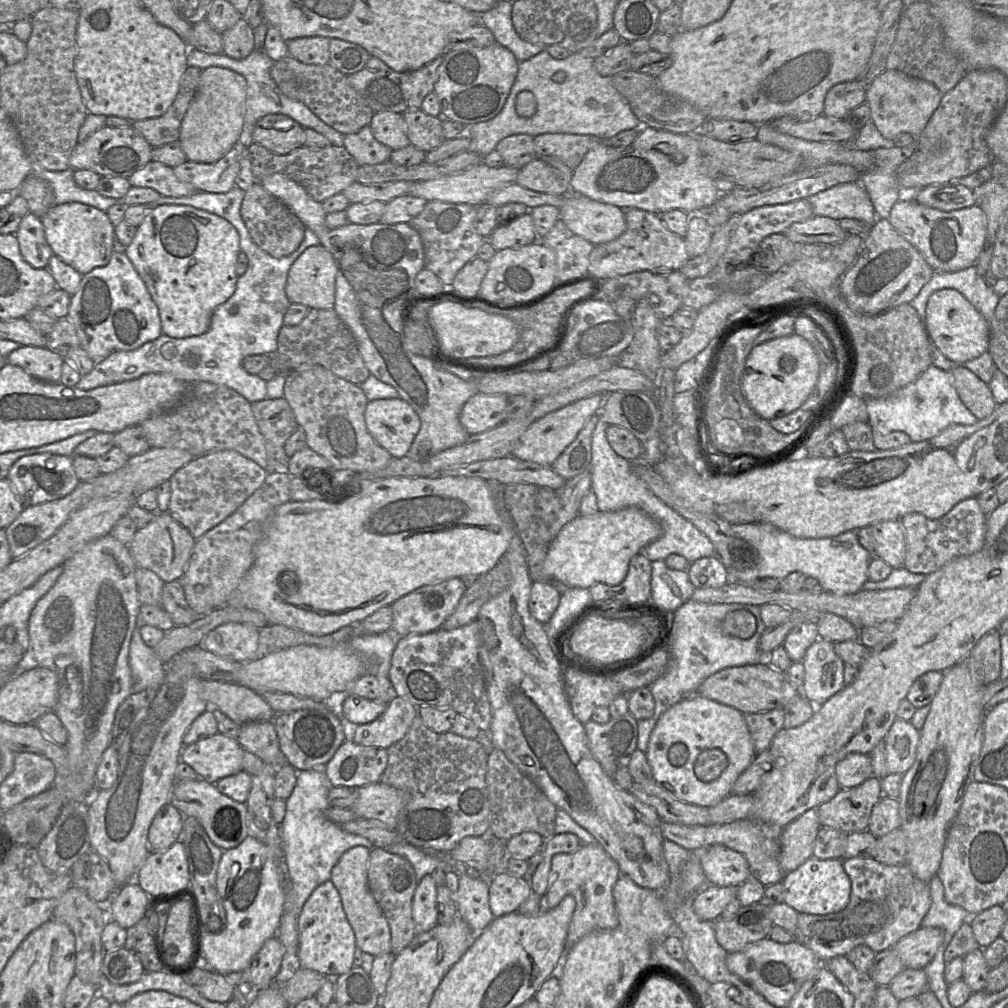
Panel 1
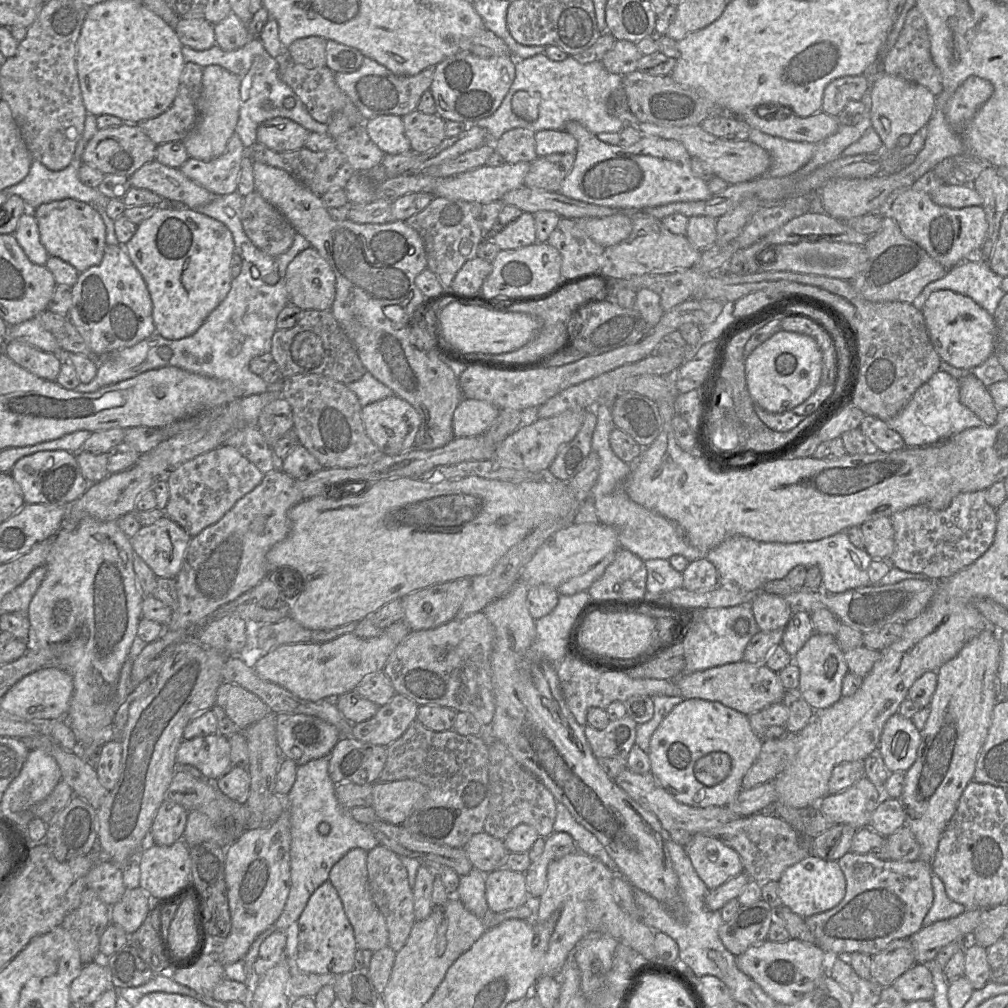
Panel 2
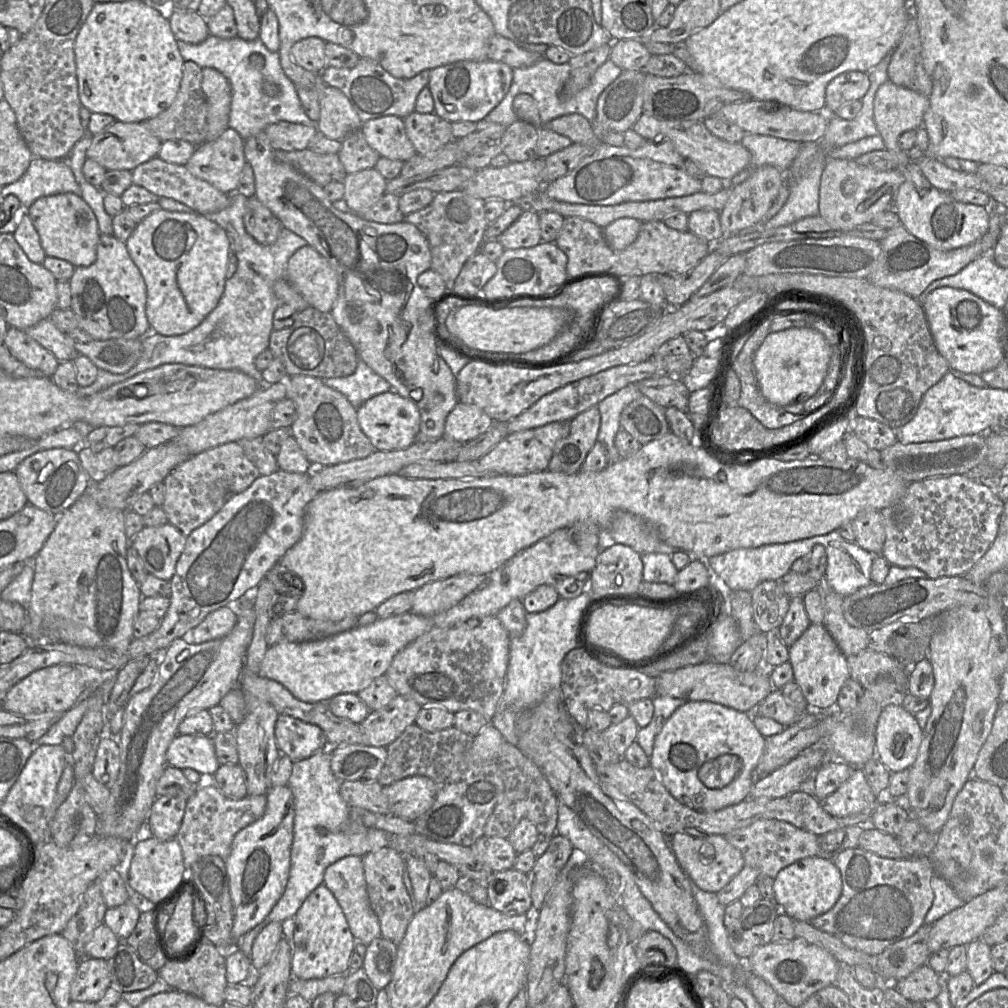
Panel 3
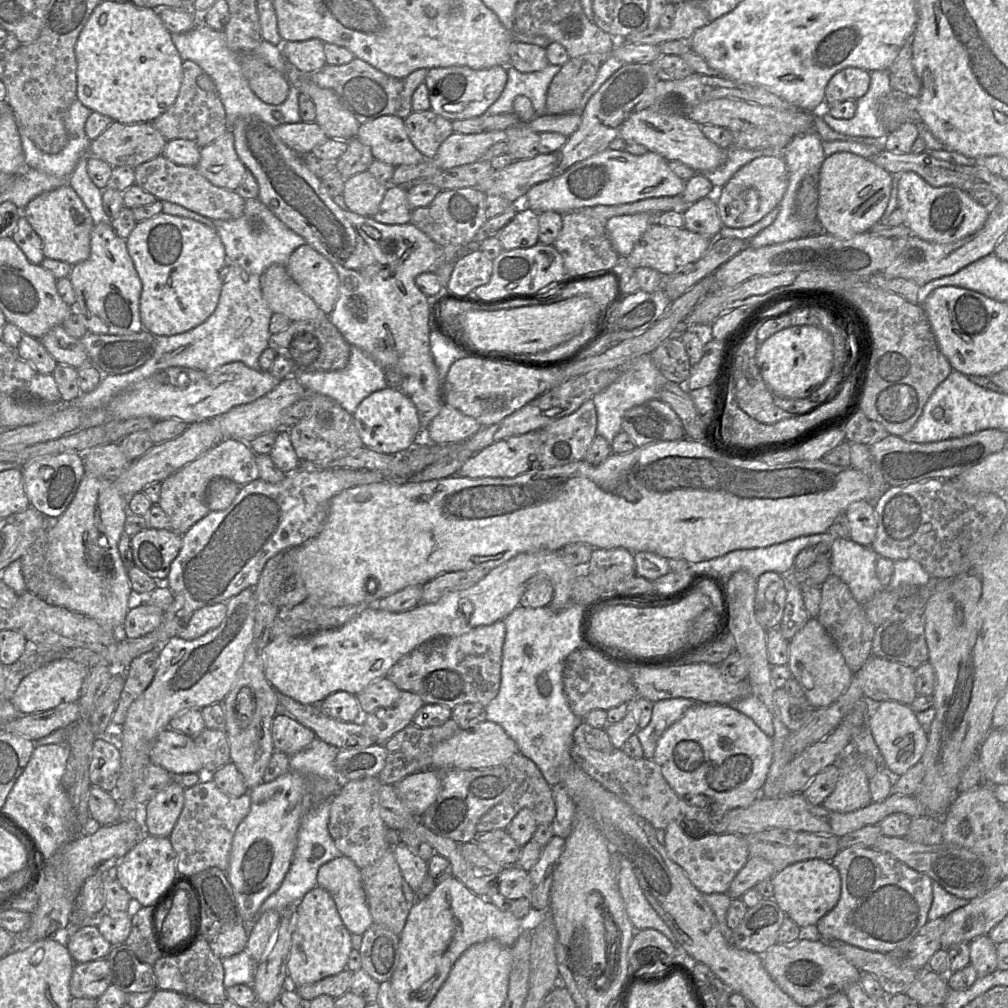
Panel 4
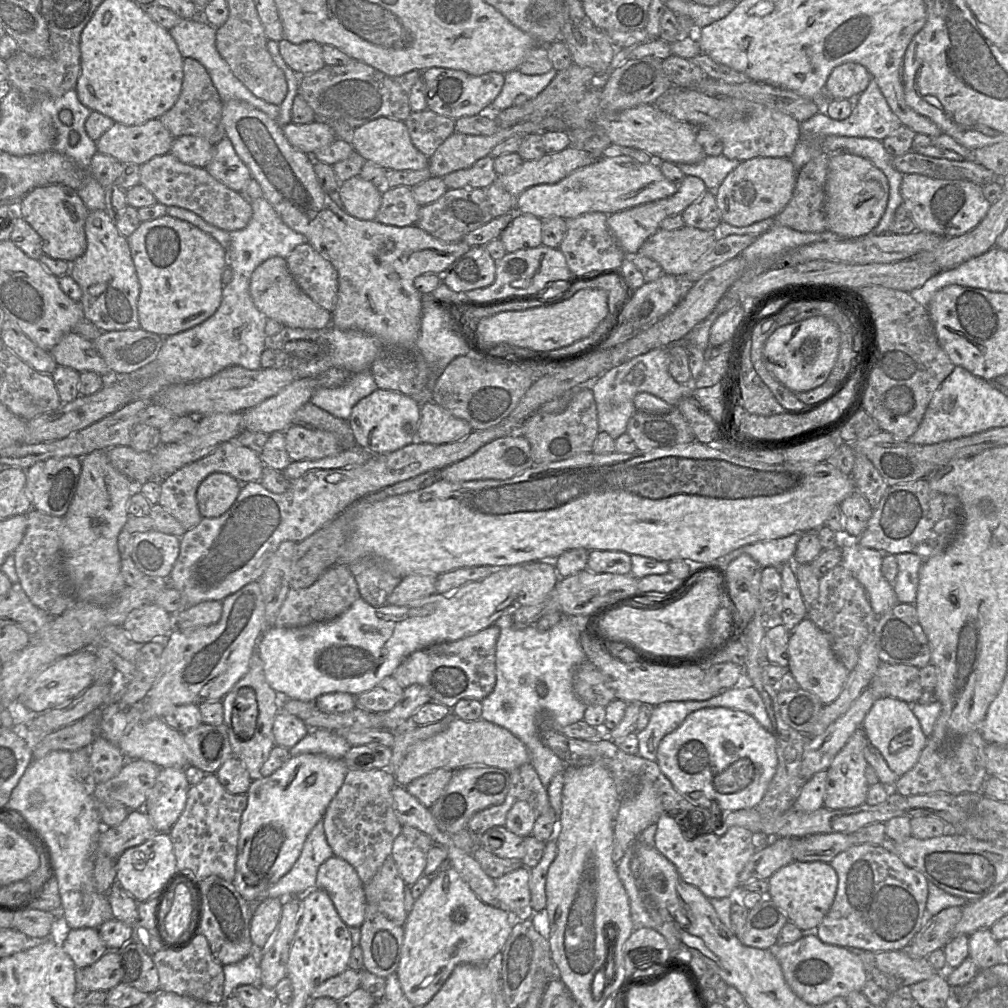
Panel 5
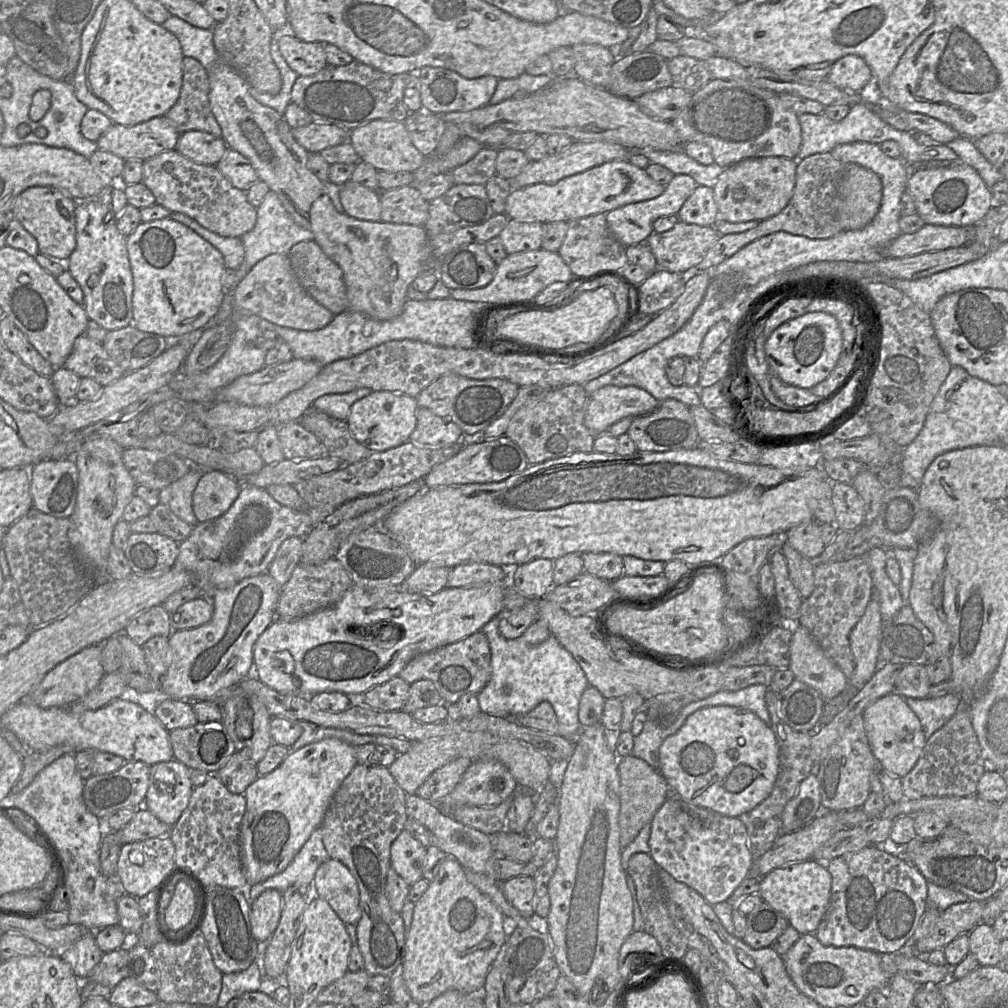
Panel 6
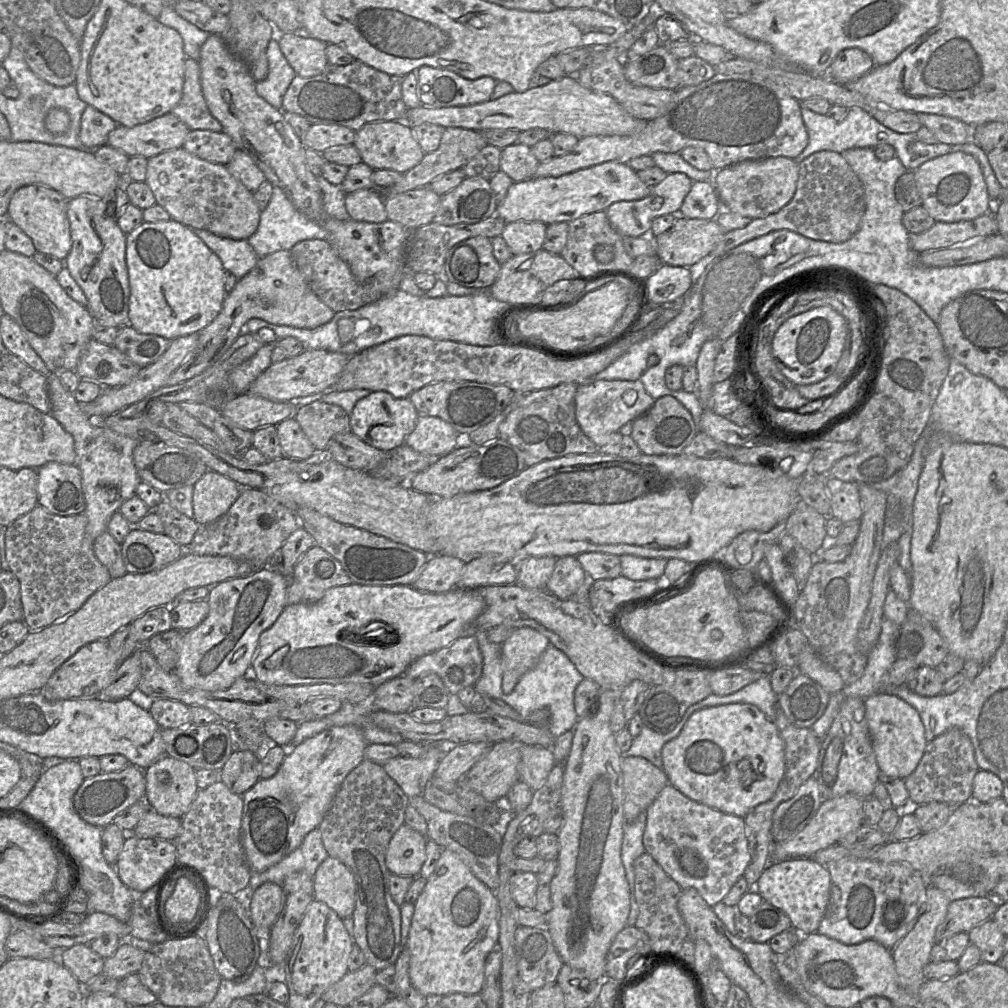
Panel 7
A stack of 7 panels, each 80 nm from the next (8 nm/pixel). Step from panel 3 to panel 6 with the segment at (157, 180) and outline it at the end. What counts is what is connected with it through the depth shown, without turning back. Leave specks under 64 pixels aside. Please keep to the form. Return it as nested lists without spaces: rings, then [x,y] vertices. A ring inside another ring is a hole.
[[[176,150],[163,152],[143,163],[142,183],[156,198],[156,204],[171,213],[182,213],[194,219],[202,227],[226,238],[241,238],[253,230],[257,220],[257,208],[249,203],[246,192],[234,187],[216,166],[197,164]]]

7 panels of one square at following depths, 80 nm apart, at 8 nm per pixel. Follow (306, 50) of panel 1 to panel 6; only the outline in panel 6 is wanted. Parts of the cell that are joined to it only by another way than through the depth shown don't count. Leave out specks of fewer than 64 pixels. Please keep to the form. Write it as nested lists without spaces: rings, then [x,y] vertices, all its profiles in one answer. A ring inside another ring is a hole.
[[[288,30],[279,33],[278,43],[282,56],[298,76],[315,75],[328,65],[324,45],[329,43],[306,42],[297,38]]]

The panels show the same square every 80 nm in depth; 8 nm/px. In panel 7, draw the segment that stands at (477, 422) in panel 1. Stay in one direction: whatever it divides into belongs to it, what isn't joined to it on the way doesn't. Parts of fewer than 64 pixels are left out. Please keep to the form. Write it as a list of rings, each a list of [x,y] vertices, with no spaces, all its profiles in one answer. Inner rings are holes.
[[[419,415],[415,428],[406,437],[404,444],[417,452],[442,457],[458,447],[462,437],[444,420]]]

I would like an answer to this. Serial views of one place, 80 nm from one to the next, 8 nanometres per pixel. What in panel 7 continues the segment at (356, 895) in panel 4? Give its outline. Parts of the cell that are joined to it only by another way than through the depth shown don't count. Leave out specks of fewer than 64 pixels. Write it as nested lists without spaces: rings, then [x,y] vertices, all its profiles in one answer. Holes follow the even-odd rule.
[[[328,856],[313,877],[314,900],[325,903],[341,918],[351,917],[355,908],[356,883],[341,861]]]

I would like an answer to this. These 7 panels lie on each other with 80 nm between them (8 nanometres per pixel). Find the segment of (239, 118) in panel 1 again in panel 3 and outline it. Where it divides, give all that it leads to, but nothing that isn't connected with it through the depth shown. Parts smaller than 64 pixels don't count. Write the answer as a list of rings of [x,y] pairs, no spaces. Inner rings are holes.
[[[204,67],[202,89],[208,102],[207,142],[229,128],[232,91],[228,79],[218,70]]]

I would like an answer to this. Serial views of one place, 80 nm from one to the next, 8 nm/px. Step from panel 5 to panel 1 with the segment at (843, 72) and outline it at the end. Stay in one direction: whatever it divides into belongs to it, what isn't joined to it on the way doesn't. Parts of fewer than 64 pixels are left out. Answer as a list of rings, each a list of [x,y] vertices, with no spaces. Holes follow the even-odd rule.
[[[859,80],[838,83],[827,92],[823,114],[830,118],[845,119],[857,106],[866,101],[865,87]]]

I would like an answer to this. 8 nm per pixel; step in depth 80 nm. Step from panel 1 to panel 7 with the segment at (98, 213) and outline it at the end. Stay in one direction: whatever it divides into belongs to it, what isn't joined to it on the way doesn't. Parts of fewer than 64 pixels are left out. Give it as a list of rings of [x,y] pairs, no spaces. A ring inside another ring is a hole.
[[[31,184],[12,195],[7,217],[31,238],[36,251],[65,261],[72,248],[67,207],[68,199],[59,192],[42,184]]]

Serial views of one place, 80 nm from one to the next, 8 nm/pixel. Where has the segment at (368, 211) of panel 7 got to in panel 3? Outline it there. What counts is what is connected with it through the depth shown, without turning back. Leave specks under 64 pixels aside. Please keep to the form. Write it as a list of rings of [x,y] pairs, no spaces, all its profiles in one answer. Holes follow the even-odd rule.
[[[375,168],[347,174],[343,183],[343,199],[356,214],[370,209],[386,193],[387,180]]]

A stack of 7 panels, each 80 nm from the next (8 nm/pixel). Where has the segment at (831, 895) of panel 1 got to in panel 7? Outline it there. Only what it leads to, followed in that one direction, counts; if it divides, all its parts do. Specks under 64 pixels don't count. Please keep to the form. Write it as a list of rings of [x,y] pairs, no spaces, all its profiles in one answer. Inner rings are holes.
[[[812,858],[770,862],[755,887],[764,901],[783,911],[801,937],[816,933],[829,903],[831,876],[827,867]]]

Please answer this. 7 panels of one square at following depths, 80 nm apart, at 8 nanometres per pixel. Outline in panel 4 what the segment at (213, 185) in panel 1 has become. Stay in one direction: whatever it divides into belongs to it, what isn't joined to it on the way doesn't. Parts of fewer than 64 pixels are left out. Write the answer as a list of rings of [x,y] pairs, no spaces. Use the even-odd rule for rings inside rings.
[[[230,129],[210,145],[201,148],[196,168],[214,186],[237,191],[247,168],[236,153]]]

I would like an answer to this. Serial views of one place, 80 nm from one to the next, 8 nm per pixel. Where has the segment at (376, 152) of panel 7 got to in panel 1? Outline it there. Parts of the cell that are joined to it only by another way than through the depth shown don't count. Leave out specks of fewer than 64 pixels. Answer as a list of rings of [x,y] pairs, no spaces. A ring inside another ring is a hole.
[[[391,111],[374,113],[369,126],[375,139],[393,151],[410,145],[403,114]]]

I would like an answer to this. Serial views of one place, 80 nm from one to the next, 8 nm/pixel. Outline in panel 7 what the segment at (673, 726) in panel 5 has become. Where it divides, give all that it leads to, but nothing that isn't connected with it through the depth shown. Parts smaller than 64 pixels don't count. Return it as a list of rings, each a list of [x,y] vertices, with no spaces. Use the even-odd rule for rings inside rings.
[[[701,705],[697,707],[690,713],[688,717],[682,717],[675,729],[666,734],[657,733],[644,725],[640,734],[634,738],[630,749],[623,753],[623,755],[644,757],[656,767],[663,769],[662,749],[664,745],[676,738],[681,733],[693,713],[698,710],[713,706],[714,705]]]

